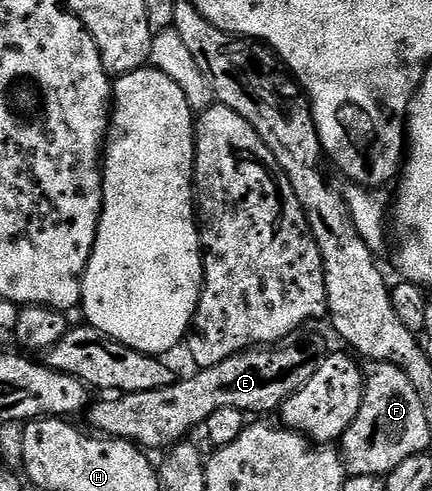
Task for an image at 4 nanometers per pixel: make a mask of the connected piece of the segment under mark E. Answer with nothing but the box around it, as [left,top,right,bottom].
[87,333,327,451]

